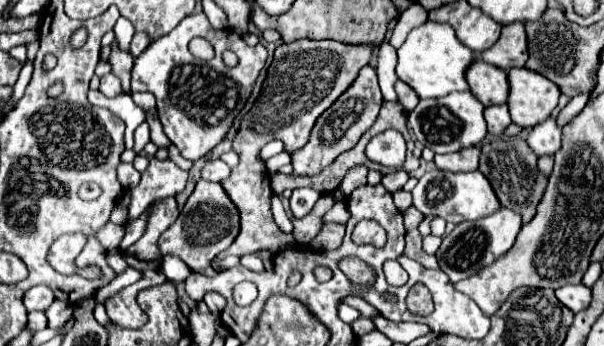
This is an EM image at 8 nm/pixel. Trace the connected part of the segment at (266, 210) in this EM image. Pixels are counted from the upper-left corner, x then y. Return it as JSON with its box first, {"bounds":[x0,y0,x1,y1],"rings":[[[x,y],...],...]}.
{"bounds":[221,38,375,254],"rings":[[[303,38],[295,44],[279,44],[275,58],[267,70],[263,92],[255,106],[245,114],[241,130],[233,140],[233,150],[239,154],[239,166],[231,170],[231,176],[221,182],[229,198],[235,202],[241,214],[241,232],[235,242],[227,248],[227,254],[253,254],[257,250],[279,252],[295,246],[293,234],[285,234],[273,220],[271,214],[271,181],[265,163],[259,158],[261,148],[279,138],[285,142],[285,150],[293,152],[307,144],[309,132],[315,120],[345,92],[357,78],[359,70],[369,64],[375,46],[363,44],[341,44],[333,40],[311,40]]]}

